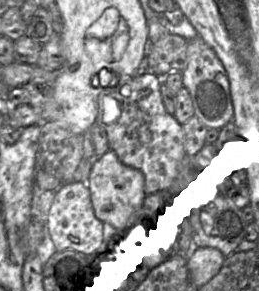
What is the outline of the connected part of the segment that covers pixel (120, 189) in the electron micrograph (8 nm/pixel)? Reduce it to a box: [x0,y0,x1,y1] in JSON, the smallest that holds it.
[86,150,148,233]

